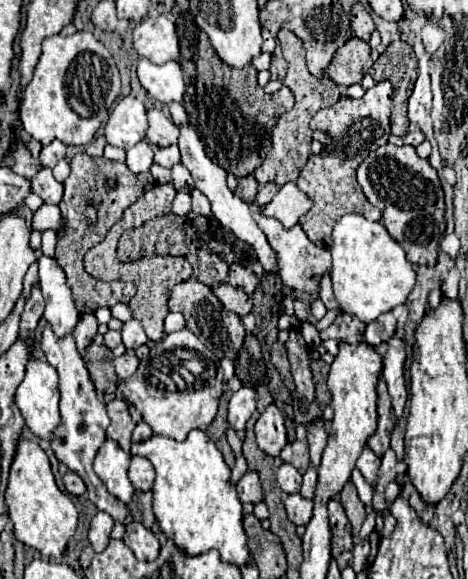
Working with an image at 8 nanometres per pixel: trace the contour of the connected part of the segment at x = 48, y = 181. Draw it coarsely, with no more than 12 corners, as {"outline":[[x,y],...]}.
{"outline":[[43,168],[33,180],[31,190],[47,204],[59,204],[63,184],[51,168]]}

